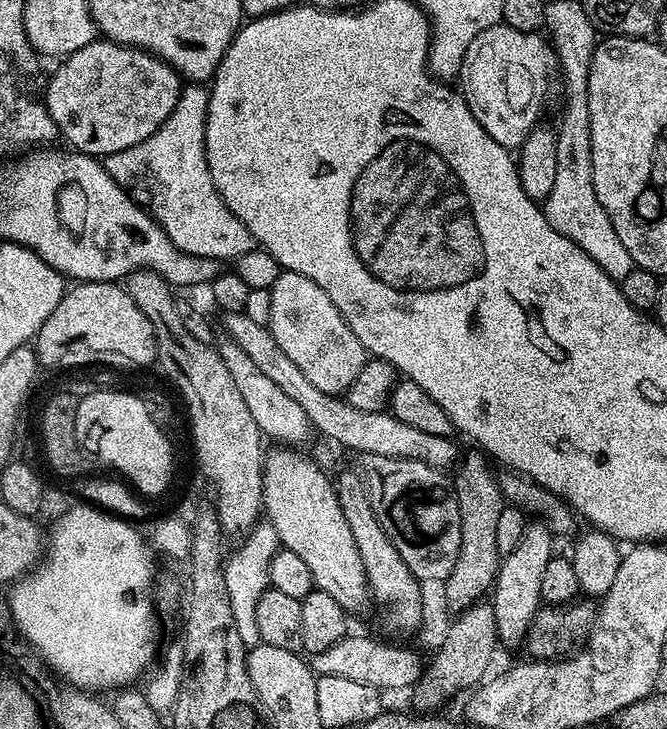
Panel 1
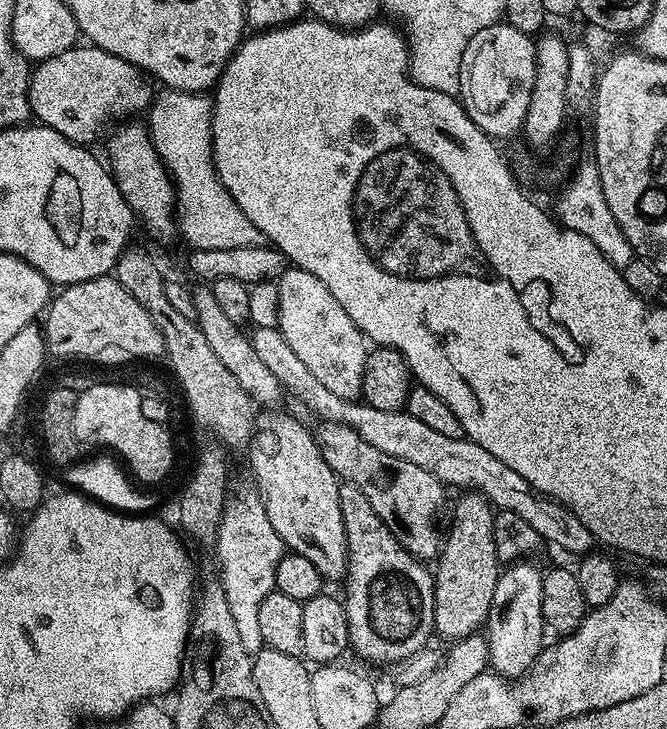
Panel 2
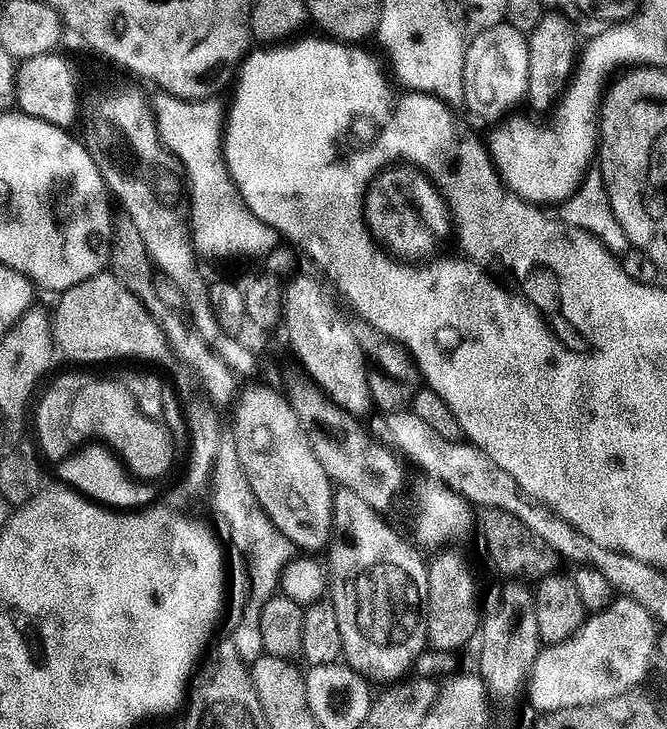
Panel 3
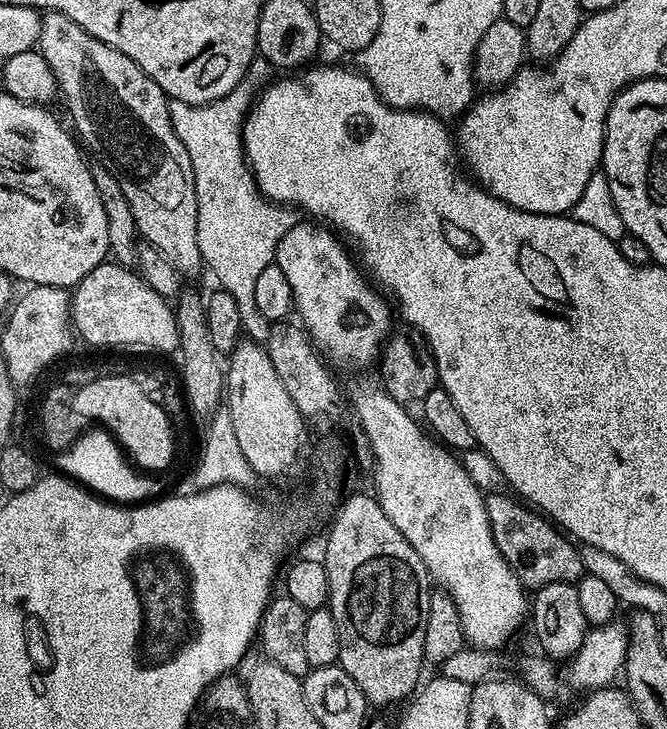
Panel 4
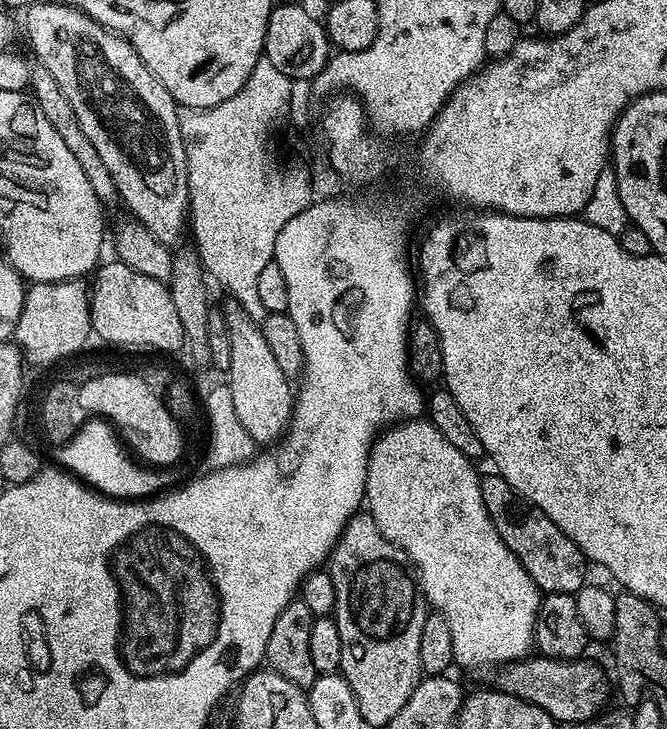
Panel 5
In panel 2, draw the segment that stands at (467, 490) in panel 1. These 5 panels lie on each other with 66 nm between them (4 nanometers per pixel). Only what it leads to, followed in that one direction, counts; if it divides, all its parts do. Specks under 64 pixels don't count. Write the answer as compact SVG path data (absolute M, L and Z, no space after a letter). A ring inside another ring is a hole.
M466 492L454 508L452 529L443 541L439 556L434 561L432 576L432 627L435 635L447 642L455 642L466 636L475 635L485 627L488 611L494 598L494 586L502 571L500 559L494 554L494 534L492 518L494 510L490 503L477 492Z

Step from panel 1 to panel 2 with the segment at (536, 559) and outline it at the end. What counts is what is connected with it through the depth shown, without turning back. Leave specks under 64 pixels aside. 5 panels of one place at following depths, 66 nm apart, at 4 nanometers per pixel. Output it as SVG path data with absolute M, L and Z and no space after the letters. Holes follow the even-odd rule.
M517 562L501 571L494 586L494 598L486 621L488 663L491 671L507 678L519 678L531 667L546 644L542 618L542 572L532 562Z

